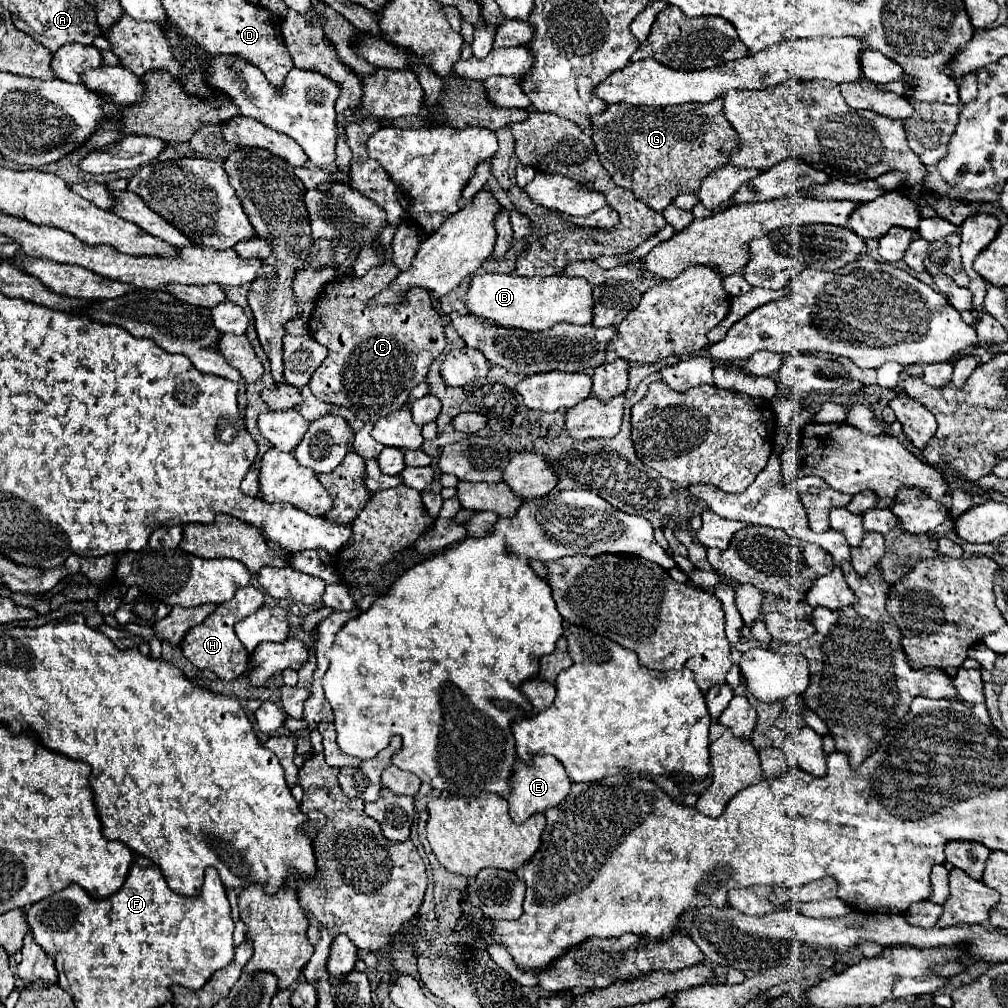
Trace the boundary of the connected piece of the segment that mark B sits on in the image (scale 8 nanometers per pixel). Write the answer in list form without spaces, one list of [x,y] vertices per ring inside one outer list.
[[[484,273],[474,275],[468,293],[466,309],[470,315],[486,319],[494,327],[522,329],[522,331],[546,331],[556,323],[590,325],[592,323],[592,285],[580,277],[518,277]]]

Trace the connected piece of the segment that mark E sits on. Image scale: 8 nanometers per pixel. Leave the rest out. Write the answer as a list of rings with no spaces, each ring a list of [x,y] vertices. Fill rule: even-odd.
[[[546,755],[534,757],[534,765],[524,765],[518,761],[518,765],[514,765],[514,781],[510,781],[510,787],[512,793],[510,797],[506,797],[506,801],[510,803],[510,815],[514,823],[524,823],[536,813],[544,813],[550,807],[558,807],[570,793],[572,781],[568,779],[564,765],[558,759]]]

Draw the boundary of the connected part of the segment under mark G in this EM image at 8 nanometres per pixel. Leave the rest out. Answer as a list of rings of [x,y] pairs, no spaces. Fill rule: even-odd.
[[[722,99],[712,101],[710,105],[684,103],[666,109],[614,103],[608,105],[604,113],[594,117],[592,131],[598,155],[602,157],[602,165],[612,175],[612,181],[622,189],[632,191],[636,199],[644,201],[658,213],[662,213],[664,207],[678,195],[698,193],[702,179],[726,165],[730,153],[738,147],[738,133],[734,133],[734,127],[726,121],[726,117],[722,117]]]

